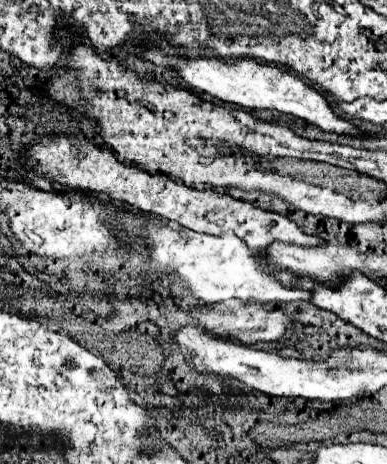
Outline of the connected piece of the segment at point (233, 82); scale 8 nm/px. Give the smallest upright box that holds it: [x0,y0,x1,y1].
[139,50,363,136]

